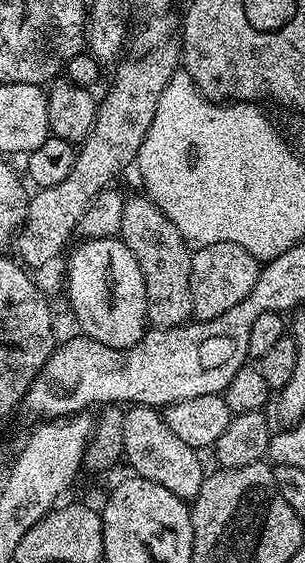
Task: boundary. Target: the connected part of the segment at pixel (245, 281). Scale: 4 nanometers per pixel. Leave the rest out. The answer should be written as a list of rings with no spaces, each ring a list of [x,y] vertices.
[[[217,243],[197,248],[190,257],[193,318],[215,319],[220,317],[220,313],[228,313],[232,305],[244,301],[244,297],[252,293],[259,270],[259,260],[254,259],[248,249],[240,249],[240,245]]]

